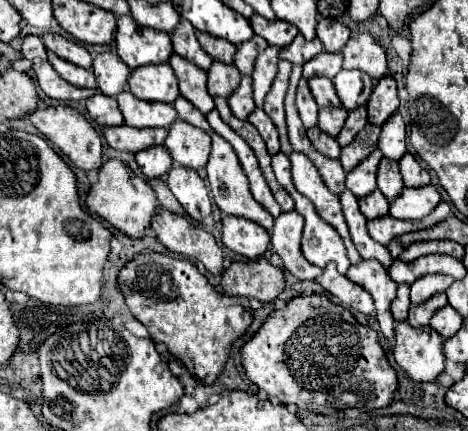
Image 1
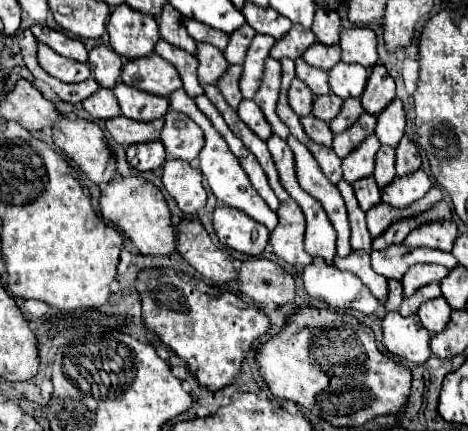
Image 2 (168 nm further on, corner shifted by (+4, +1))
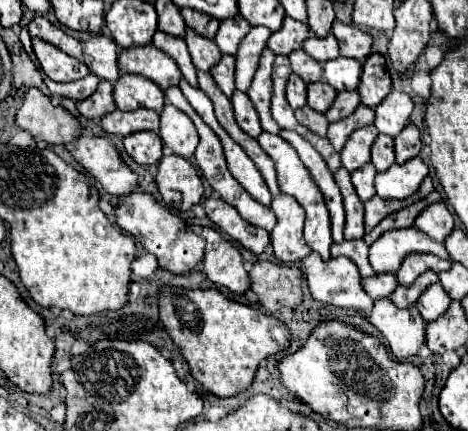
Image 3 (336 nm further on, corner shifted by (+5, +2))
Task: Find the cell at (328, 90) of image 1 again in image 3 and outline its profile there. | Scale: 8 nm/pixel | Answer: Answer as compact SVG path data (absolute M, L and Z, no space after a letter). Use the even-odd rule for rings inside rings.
M297 50L295 54L289 54L289 60L291 60L291 68L293 72L305 80L305 84L313 84L313 82L321 82L323 78L323 66L309 58L303 50Z

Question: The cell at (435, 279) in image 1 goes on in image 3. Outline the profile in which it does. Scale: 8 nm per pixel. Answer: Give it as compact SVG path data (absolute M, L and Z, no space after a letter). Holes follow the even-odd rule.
M413 254L411 258L403 260L403 266L399 268L397 280L401 286L411 286L423 272L433 270L433 272L443 272L449 270L451 260L441 260L441 258L433 258L431 254Z

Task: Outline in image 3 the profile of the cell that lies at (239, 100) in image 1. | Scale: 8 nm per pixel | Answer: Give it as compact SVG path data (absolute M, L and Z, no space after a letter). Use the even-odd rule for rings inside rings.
M223 56L217 66L211 68L211 76L215 78L221 92L231 98L235 92L235 56Z

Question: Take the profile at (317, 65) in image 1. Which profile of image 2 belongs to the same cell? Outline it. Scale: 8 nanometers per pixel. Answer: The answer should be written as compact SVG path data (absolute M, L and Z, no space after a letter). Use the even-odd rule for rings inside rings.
M316 41L312 47L308 47L308 51L302 55L302 59L312 67L330 71L340 61L340 45L326 47Z

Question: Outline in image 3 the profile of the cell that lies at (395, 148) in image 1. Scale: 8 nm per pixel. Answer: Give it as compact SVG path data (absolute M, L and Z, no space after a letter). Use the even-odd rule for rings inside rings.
M393 90L375 110L375 128L381 134L395 138L407 124L413 110L413 100L401 90Z

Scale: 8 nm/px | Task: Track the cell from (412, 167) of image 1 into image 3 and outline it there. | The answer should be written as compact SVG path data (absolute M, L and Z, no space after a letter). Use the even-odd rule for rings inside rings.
M407 124L399 136L395 136L395 156L397 164L405 164L407 160L419 156L421 152L421 140L419 130L413 124Z

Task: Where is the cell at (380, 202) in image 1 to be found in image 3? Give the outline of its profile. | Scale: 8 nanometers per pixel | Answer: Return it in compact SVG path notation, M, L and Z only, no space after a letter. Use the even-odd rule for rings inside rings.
M367 164L367 166L363 166L351 174L351 182L353 182L353 186L355 186L355 190L363 202L367 202L375 196L375 186L373 186L375 174L377 172L375 172L373 164Z

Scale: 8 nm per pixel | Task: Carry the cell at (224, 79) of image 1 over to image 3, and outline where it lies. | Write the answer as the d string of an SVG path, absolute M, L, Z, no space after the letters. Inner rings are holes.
M187 28L185 42L189 46L189 54L197 70L209 72L215 66L215 62L221 60L221 52L215 46L215 42L209 38L199 38L199 34L195 34L191 28Z

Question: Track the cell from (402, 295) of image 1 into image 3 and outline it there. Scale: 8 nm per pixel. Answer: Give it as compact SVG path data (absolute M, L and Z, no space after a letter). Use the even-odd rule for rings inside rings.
M375 274L375 278L363 278L363 288L367 294L377 300L377 298L391 298L395 288L399 286L395 274Z

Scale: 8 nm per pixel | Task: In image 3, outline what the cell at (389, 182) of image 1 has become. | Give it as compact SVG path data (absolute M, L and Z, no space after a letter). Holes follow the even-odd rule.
M379 134L375 140L375 146L371 148L371 162L377 168L377 172L385 172L393 166L395 154L393 154L393 138Z

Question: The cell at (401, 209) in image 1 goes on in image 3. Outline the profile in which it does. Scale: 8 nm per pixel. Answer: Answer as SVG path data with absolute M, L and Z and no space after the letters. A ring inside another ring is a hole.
M413 158L405 164L393 164L387 172L375 176L377 194L385 200L403 200L413 196L423 178L429 174L425 162L421 158Z

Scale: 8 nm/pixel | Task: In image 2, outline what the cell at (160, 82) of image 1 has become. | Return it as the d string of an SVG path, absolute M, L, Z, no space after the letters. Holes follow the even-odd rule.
M156 53L128 61L122 69L122 81L130 87L138 87L162 97L168 97L172 91L182 87L176 67Z

